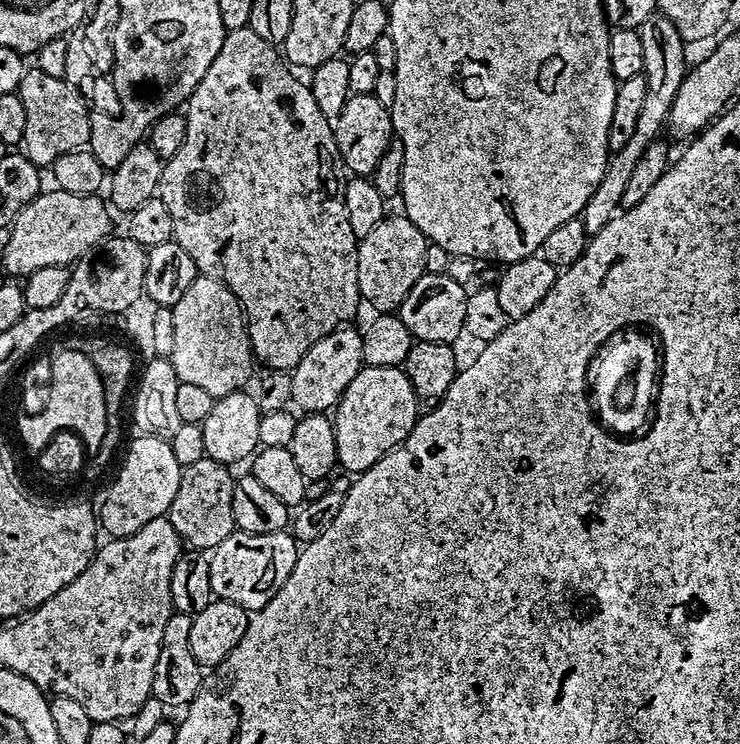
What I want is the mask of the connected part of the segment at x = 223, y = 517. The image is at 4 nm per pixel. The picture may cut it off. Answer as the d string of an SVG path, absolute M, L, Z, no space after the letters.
M204 456L198 462L186 466L180 473L178 494L174 494L174 502L170 502L167 517L178 530L181 541L192 550L211 550L217 548L230 534L237 531L234 522L234 472L227 464L219 464Z

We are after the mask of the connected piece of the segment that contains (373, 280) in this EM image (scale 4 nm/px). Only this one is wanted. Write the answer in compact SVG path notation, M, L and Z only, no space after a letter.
M403 214L385 215L382 222L378 222L378 226L374 226L374 230L370 230L370 234L359 237L356 246L356 257L358 258L358 290L360 291L361 301L365 305L368 304L380 314L392 314L400 307L400 303L406 298L406 294L410 294L410 286L414 286L414 282L418 282L418 278L422 278L425 273L426 254L430 241L428 237L422 234L422 230L418 230L418 226L414 226L414 222L410 222L408 217Z

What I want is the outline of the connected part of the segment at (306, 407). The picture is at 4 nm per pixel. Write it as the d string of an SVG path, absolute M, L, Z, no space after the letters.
M341 326L335 328L326 338L318 338L306 354L298 362L296 368L291 369L292 404L300 407L304 414L324 414L335 409L342 398L346 386L354 382L359 374L364 359L362 358L362 332L358 327Z

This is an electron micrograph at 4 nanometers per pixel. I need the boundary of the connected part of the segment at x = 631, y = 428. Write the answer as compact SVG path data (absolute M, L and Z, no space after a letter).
M624 320L624 324L620 324L600 348L594 348L594 354L588 356L588 364L584 364L584 384L580 384L580 392L584 392L588 420L592 420L592 424L596 424L608 440L616 440L616 444L640 444L640 440L648 440L648 436L652 436L652 428L656 428L668 364L668 358L664 356L663 337L664 332L660 332L652 320Z

